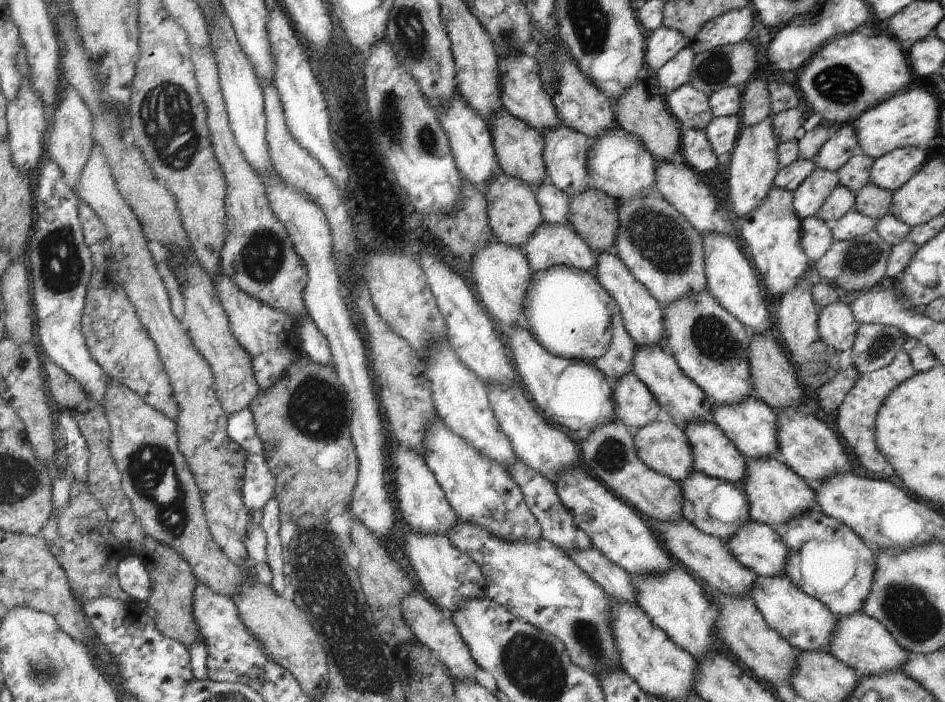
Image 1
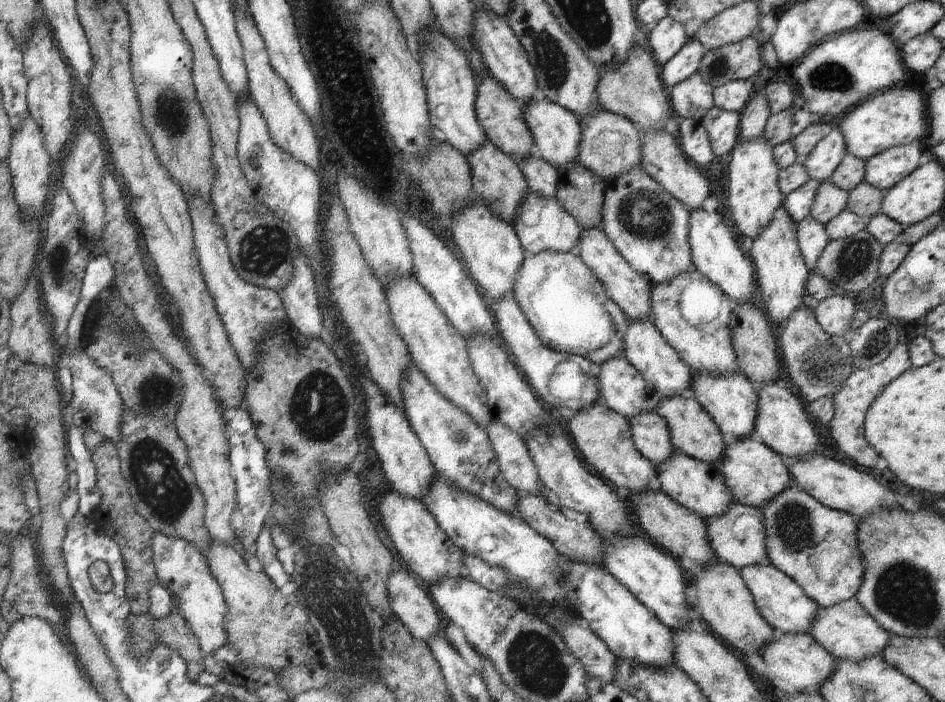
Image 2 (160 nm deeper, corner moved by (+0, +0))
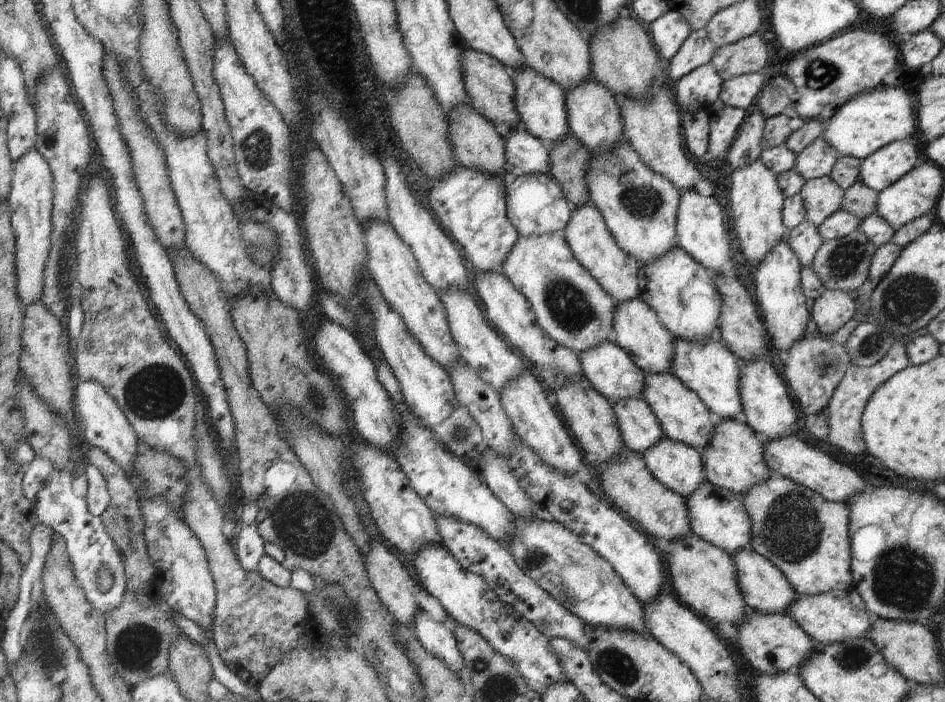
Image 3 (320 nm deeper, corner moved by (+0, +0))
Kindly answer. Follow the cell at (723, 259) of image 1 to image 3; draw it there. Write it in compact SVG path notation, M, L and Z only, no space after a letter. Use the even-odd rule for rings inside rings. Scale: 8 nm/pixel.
M696 189L680 191L680 202L676 217L676 242L688 254L692 255L702 266L713 274L720 273L729 277L736 277L736 265L732 262L730 242L724 229L724 216L720 200L716 196L704 197Z

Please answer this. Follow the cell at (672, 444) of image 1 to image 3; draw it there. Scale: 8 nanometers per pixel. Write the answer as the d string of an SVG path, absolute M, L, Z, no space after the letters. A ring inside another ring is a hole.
M638 397L612 402L615 421L620 431L624 446L640 455L647 448L663 439L662 427L648 406L648 403Z

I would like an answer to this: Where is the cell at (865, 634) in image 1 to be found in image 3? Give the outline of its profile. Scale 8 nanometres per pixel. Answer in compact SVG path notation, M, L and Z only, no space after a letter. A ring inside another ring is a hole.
M853 588L801 596L787 606L786 614L790 615L810 638L822 644L868 637L867 632L873 620L862 597Z

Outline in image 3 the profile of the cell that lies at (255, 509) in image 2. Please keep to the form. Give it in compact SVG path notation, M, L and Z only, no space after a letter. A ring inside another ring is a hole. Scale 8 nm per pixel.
M245 502L242 520L238 525L236 556L245 571L256 571L264 552L265 540L259 535L259 523L256 520L260 512L256 503Z

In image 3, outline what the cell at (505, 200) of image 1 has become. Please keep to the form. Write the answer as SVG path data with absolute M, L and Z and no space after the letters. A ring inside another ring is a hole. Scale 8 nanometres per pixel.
M458 103L451 108L447 117L447 139L453 148L454 160L460 165L503 176L505 182L508 181L510 177L505 170L505 140L496 126L466 103Z

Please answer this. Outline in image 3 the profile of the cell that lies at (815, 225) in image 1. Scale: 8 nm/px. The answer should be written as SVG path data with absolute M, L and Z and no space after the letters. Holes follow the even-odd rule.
M804 220L798 226L789 229L787 243L798 257L801 266L810 267L823 240L819 235L818 227Z

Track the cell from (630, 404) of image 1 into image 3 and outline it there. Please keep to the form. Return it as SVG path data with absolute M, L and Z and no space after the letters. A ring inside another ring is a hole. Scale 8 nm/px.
M614 340L600 341L577 355L581 362L584 378L588 379L593 388L608 400L615 403L617 400L632 397L641 398L645 374L641 368L638 368L632 362L628 353L623 348L620 348Z

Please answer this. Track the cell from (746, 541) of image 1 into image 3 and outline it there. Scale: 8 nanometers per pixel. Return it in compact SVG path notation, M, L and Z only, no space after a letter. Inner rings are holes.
M706 480L684 498L684 502L688 511L688 520L692 533L696 533L704 540L721 548L730 556L733 556L733 552L738 549L750 548L751 520L745 511L740 496Z

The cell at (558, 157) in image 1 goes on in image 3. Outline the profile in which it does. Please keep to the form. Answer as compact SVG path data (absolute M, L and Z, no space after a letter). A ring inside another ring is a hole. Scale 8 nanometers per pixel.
M524 64L510 70L515 86L515 105L521 125L542 142L554 144L570 133L565 107L565 92L558 83L553 83L547 76Z

